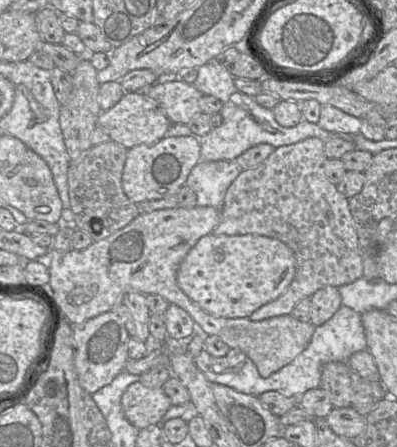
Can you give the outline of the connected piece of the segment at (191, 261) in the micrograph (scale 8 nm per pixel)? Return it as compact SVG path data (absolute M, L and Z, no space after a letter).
M257 234L201 237L177 272L177 284L201 309L214 317L246 318L276 300L296 273L296 258L284 242Z

